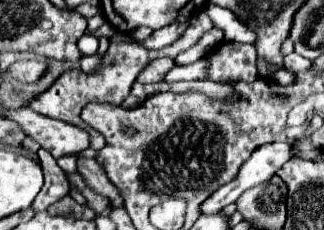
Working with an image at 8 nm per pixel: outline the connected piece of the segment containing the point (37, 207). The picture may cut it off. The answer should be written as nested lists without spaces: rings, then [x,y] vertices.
[[[39,148],[37,156],[39,156],[39,164],[43,168],[43,174],[45,174],[45,182],[43,182],[43,188],[39,190],[37,198],[33,200],[31,208],[35,212],[43,212],[49,204],[67,196],[71,186],[69,186],[69,180],[65,178],[65,174],[63,174],[63,170],[57,166],[57,160],[47,150]]]

